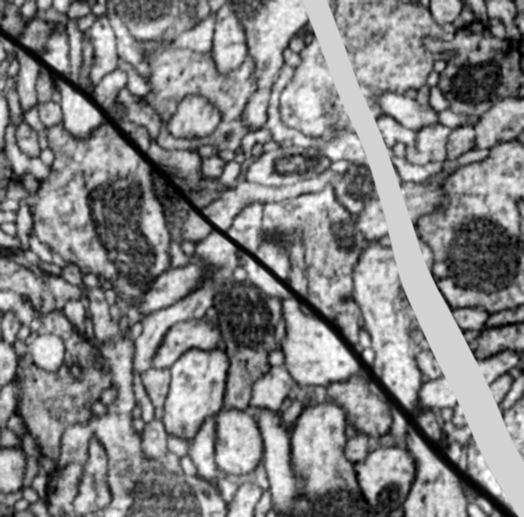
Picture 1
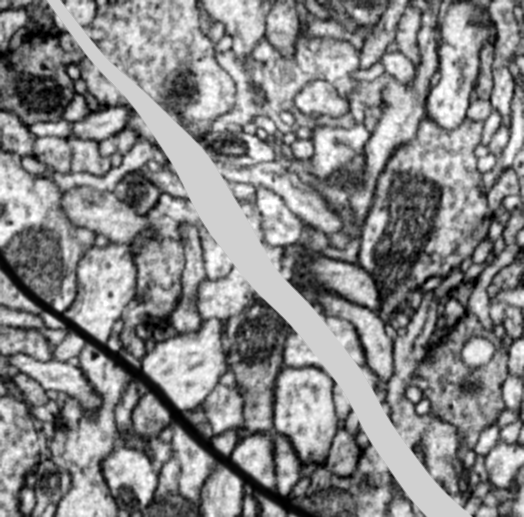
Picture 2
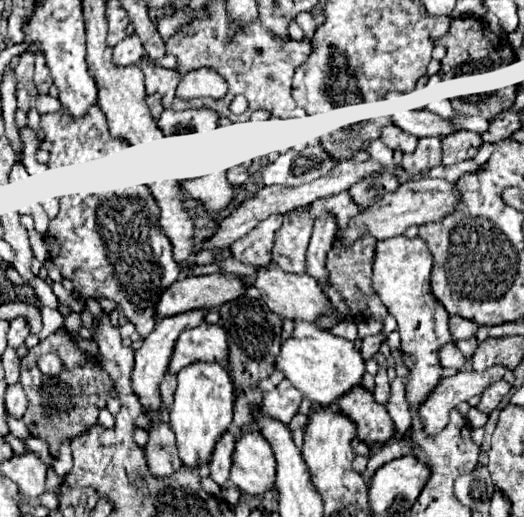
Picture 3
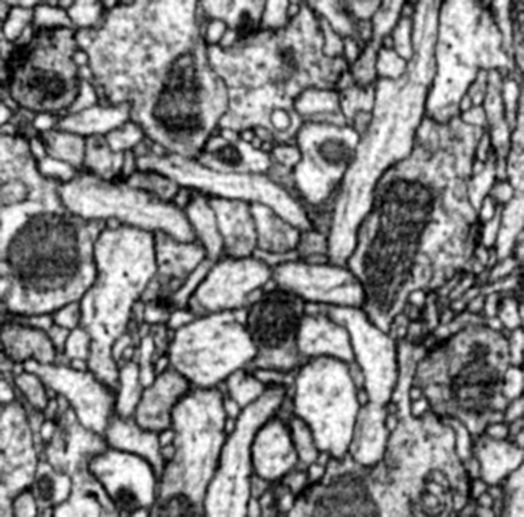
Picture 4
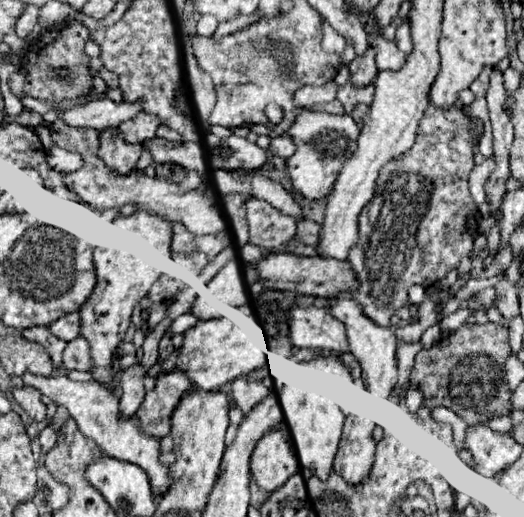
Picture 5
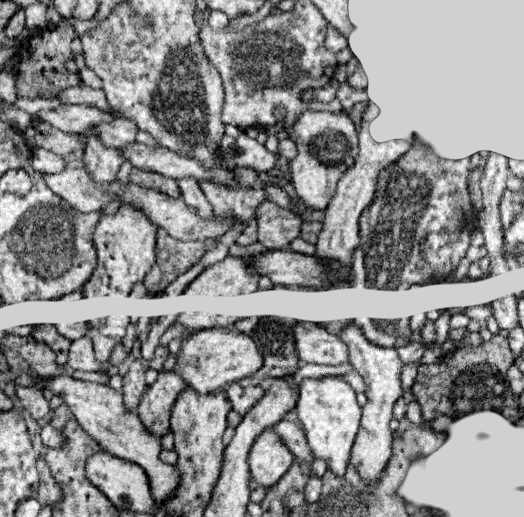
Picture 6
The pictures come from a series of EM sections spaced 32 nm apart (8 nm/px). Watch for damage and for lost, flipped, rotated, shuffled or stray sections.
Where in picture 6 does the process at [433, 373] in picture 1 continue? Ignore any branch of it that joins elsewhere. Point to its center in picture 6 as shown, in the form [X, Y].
[80, 358]

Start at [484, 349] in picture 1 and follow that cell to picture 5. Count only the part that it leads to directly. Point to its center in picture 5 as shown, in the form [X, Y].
[18, 356]

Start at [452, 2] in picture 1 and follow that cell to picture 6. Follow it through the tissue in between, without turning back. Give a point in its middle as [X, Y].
[89, 0]

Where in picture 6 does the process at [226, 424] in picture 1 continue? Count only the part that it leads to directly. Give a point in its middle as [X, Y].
[270, 460]

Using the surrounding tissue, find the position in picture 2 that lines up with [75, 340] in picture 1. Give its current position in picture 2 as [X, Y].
[448, 342]

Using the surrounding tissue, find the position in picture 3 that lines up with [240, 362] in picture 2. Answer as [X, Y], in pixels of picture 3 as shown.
[270, 358]

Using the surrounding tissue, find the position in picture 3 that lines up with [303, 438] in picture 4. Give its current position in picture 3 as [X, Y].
[225, 454]

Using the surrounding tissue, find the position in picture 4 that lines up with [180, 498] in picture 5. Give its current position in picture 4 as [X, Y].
[181, 489]

